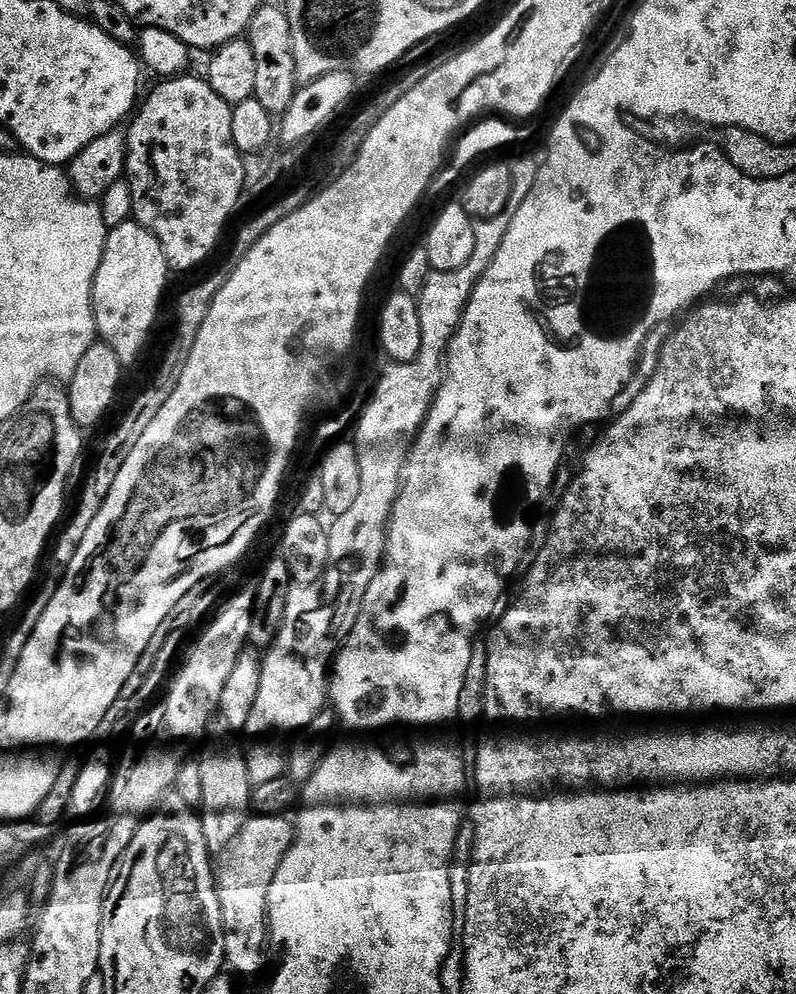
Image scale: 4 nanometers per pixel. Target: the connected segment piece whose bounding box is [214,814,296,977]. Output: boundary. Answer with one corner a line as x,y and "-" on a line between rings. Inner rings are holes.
252,814
242,826
242,830
238,830
238,838
230,842
225,852
219,853
214,879
218,902
222,906
224,958
227,967
233,968
231,971
237,977
256,976
264,964
264,948
266,952
268,944
266,893
270,890
270,882
274,882
274,874
278,874
278,866
282,866
282,858
286,858
295,837
296,829
287,815

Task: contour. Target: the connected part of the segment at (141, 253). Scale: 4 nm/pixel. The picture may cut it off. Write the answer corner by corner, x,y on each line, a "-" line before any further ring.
135,222
120,224
108,233
108,241
98,266
92,287
92,309
99,339
118,354
121,365
128,366
140,356
156,315
160,312
160,299
168,284
170,269
158,246
158,238

